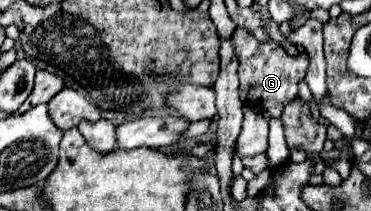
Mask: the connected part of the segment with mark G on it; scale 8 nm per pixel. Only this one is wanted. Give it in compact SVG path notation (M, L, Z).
M235 28L231 36L235 54L239 58L239 82L241 82L241 100L261 110L261 114L269 120L273 116L281 116L281 106L297 96L297 82L305 76L309 58L305 52L299 56L289 56L277 42L257 42L247 30Z

